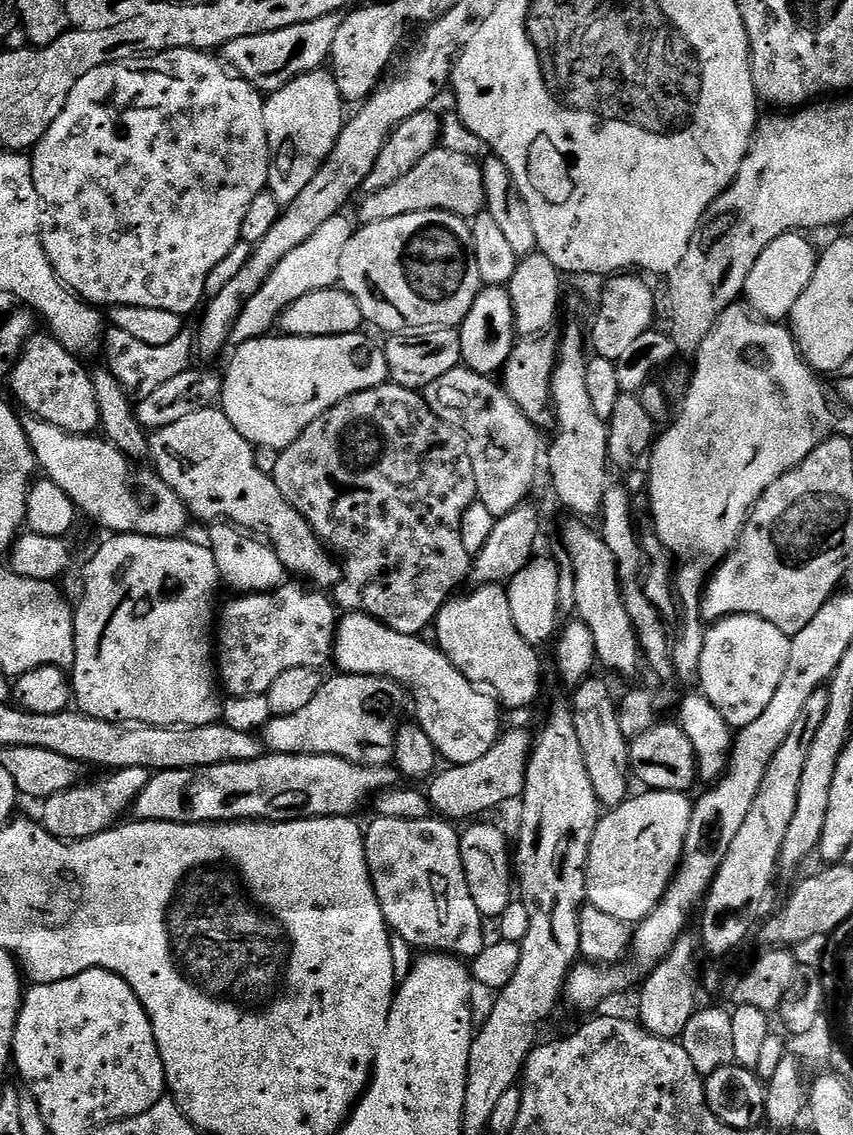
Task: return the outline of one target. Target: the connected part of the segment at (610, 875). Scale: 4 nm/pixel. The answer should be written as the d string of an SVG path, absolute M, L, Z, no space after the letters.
M682 792L641 793L601 815L590 846L588 868L584 871L587 903L629 926L639 924L657 908L676 877L694 807L693 801L688 801L689 797Z

